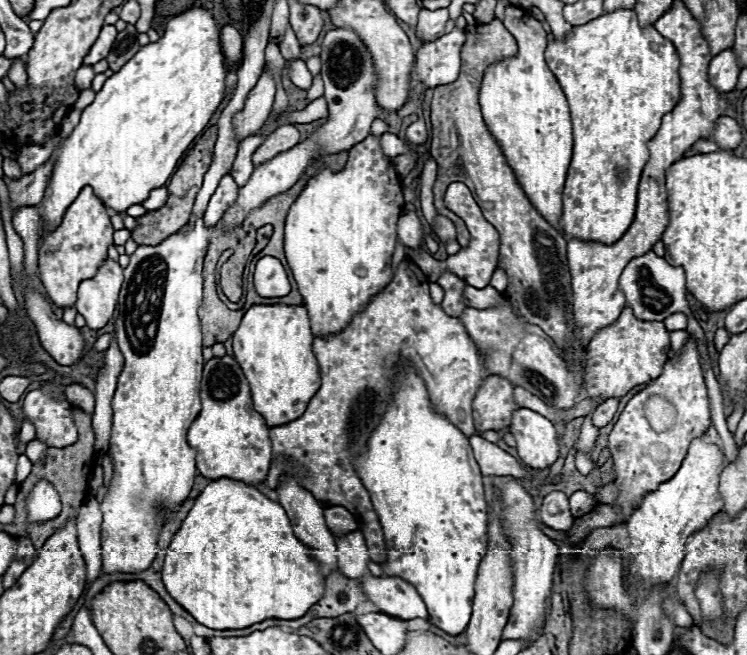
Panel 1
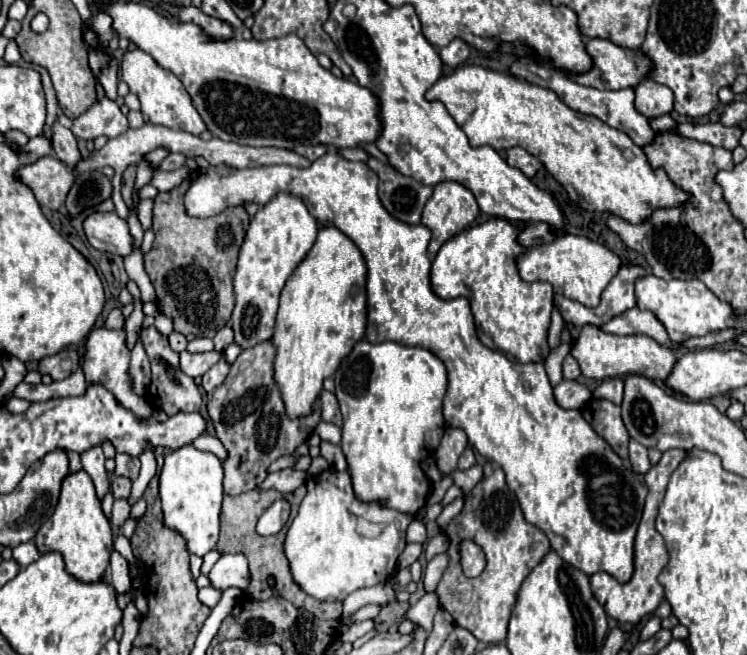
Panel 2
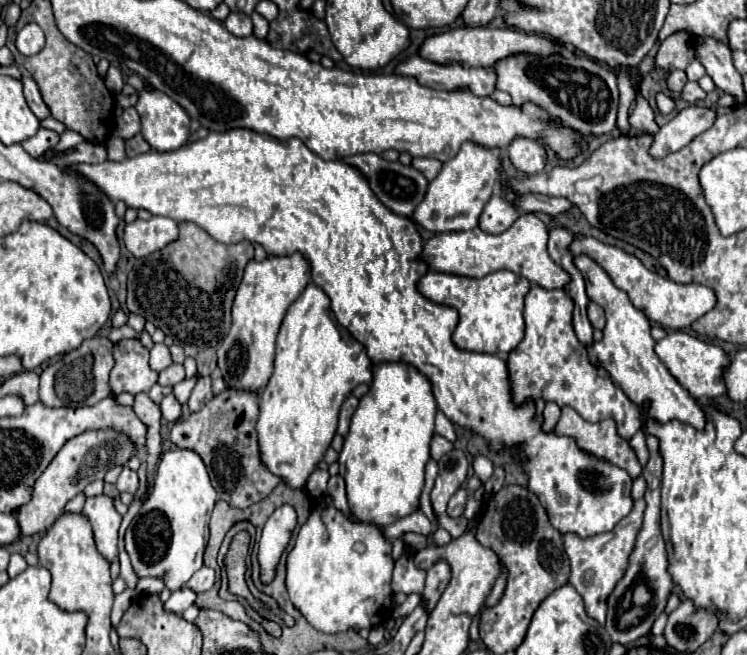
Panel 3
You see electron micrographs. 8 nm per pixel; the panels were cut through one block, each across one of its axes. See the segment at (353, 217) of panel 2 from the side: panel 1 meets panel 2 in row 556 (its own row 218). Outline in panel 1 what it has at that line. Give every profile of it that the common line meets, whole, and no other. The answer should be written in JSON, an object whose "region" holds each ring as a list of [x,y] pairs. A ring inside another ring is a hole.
{"region":[[[614,10],[582,26],[574,26],[562,40],[550,40],[546,64],[558,78],[572,112],[574,154],[564,186],[564,208],[560,226],[564,238],[582,238],[612,244],[630,228],[636,212],[636,190],[642,168],[648,160],[646,142],[662,124],[662,116],[672,112],[680,100],[680,58],[670,40],[662,38],[654,26],[640,26],[634,10]]]}

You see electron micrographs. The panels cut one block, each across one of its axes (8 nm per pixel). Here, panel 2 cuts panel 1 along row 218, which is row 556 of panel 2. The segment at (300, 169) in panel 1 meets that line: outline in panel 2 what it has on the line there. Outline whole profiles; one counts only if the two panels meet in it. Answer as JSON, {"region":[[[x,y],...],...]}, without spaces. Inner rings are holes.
{"region":[[[224,554],[214,564],[208,574],[210,586],[224,592],[226,588],[240,588],[248,586],[248,562],[242,554]]]}

